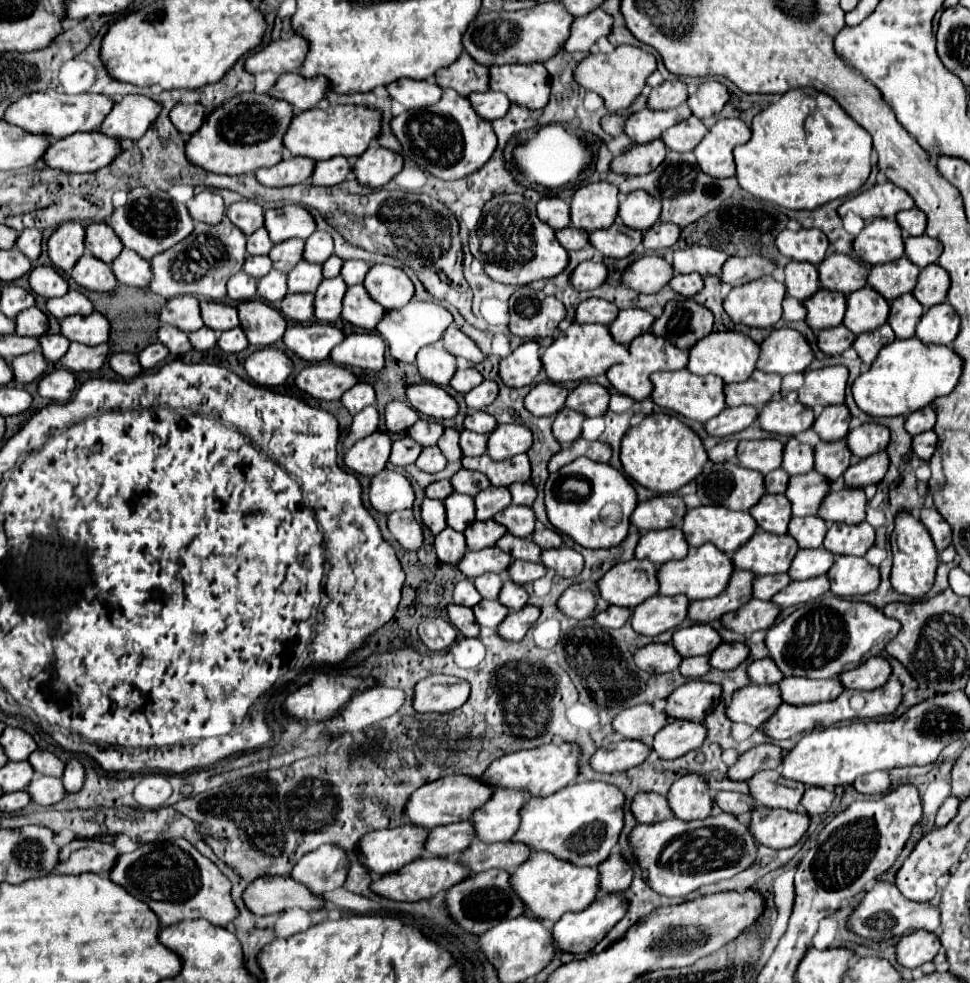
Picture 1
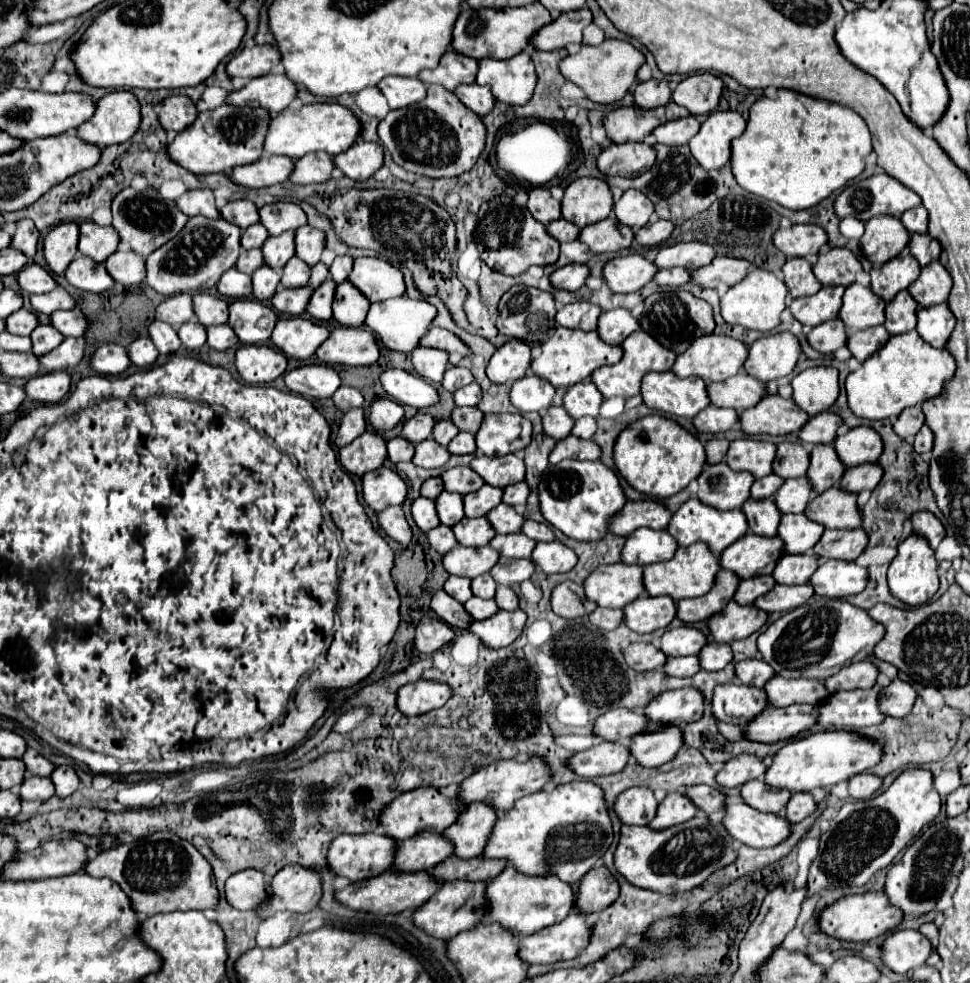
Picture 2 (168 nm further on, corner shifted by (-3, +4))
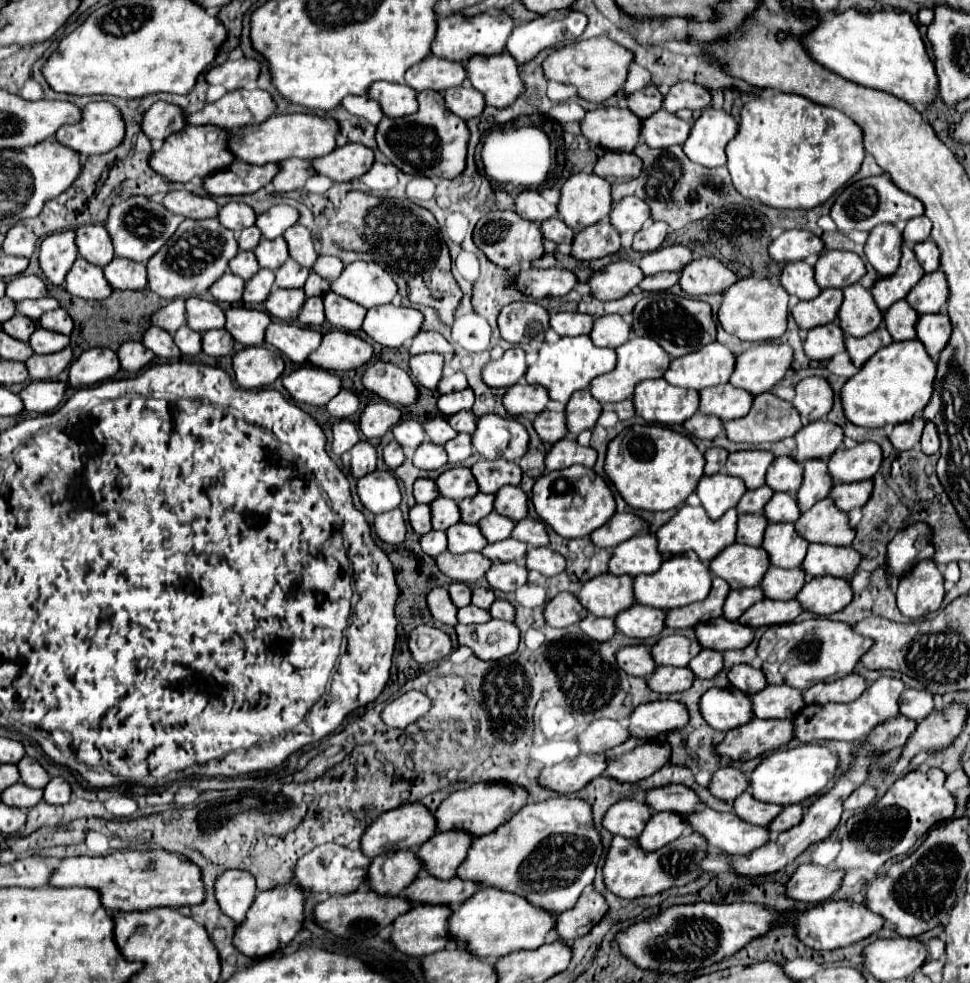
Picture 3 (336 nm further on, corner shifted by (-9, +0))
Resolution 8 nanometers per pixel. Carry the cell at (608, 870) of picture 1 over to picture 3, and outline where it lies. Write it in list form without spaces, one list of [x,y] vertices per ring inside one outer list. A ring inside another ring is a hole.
[[[587,887],[581,893],[577,905],[571,911],[563,911],[557,917],[557,923],[553,929],[557,933],[557,939],[571,943],[573,939],[587,935],[591,927],[597,925],[607,913],[605,905],[607,905],[605,899],[593,887]]]

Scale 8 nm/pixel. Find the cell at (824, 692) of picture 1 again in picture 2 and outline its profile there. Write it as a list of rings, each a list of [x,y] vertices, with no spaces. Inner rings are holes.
[[[775,675],[765,685],[769,703],[773,707],[787,707],[793,703],[823,703],[831,695],[823,681],[815,679],[783,679]]]

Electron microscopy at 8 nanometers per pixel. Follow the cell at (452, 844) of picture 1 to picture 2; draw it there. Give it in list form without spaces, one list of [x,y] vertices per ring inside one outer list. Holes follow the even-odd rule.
[[[423,831],[411,839],[399,841],[393,869],[397,871],[429,871],[443,859],[451,857],[451,843],[441,833]]]

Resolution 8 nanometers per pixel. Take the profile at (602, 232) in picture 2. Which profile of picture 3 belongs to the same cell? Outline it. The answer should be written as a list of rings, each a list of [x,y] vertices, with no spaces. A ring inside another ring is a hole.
[[[601,219],[599,223],[585,227],[573,237],[571,255],[575,259],[599,259],[617,253],[619,247],[619,233],[613,231],[609,219]]]

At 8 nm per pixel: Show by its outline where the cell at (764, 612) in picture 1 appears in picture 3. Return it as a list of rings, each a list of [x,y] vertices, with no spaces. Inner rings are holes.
[[[717,617],[699,623],[695,629],[695,637],[703,649],[713,649],[723,653],[729,649],[741,649],[749,645],[753,639],[753,629],[741,625],[739,621],[727,621]]]

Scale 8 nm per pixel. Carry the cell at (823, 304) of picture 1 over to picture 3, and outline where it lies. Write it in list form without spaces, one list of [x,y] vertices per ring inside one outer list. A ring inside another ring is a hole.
[[[823,289],[815,299],[799,301],[791,309],[791,315],[795,317],[795,323],[801,329],[809,331],[811,327],[831,323],[837,317],[837,309],[841,307],[841,301],[843,301],[843,293],[839,289]]]

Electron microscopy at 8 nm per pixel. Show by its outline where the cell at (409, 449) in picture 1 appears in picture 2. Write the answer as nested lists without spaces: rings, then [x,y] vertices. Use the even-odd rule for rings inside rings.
[[[395,437],[387,443],[387,455],[391,463],[401,463],[401,461],[411,461],[415,453],[415,445],[407,443],[403,437]]]

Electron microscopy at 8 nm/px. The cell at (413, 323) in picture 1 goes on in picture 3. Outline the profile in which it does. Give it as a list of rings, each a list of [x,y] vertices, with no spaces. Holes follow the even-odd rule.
[[[387,303],[367,309],[361,329],[379,345],[401,347],[419,333],[421,323],[423,315],[419,311]]]

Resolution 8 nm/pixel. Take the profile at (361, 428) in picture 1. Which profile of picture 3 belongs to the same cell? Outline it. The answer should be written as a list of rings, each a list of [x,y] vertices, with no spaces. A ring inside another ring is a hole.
[[[343,419],[343,421],[337,421],[333,423],[333,443],[331,443],[331,451],[335,455],[343,455],[345,451],[349,451],[357,441],[359,441],[359,433],[357,433],[357,427],[349,421],[349,419]]]

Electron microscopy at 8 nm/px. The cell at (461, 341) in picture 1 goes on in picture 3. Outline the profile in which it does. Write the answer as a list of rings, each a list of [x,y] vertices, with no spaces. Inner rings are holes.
[[[419,331],[413,337],[411,345],[409,345],[409,353],[411,355],[419,355],[419,353],[427,353],[427,351],[435,351],[435,353],[441,353],[441,355],[451,355],[453,347],[449,345],[449,341],[443,339],[441,333]]]

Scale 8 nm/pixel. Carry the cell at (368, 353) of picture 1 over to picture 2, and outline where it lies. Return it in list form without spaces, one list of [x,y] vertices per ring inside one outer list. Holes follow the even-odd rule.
[[[339,325],[317,349],[317,357],[327,365],[373,365],[379,359],[377,337],[367,329]]]

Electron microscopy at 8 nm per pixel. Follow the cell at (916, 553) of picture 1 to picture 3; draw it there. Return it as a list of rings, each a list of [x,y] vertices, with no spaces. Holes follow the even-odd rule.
[[[929,559],[917,563],[911,575],[903,577],[897,585],[897,607],[905,617],[913,621],[937,611],[941,601],[943,577],[935,563]]]

